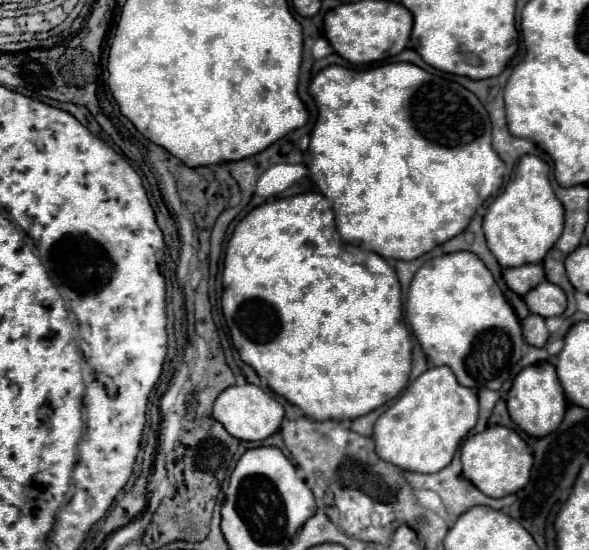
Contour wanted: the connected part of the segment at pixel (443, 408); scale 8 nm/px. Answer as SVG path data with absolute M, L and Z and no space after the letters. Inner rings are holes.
M432 367L422 373L394 405L374 423L376 455L404 471L438 473L444 469L462 439L478 421L478 397L462 387L450 367Z

